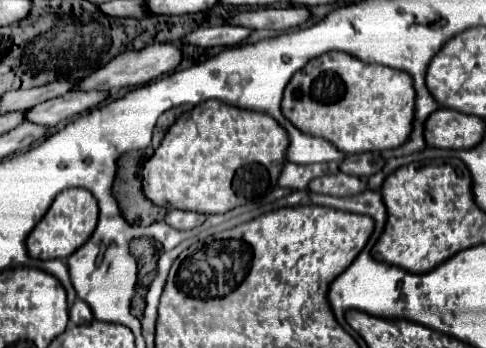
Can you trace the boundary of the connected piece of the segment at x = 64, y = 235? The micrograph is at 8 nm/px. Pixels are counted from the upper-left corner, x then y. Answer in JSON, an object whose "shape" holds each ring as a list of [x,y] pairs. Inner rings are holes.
{"shape":[[[83,188],[63,190],[53,200],[47,214],[41,218],[41,222],[27,236],[25,244],[27,244],[29,256],[39,258],[39,260],[71,256],[79,246],[83,246],[89,240],[91,232],[97,226],[97,218],[99,218],[99,208],[97,208],[97,200],[93,198],[91,192],[87,192]]]}

